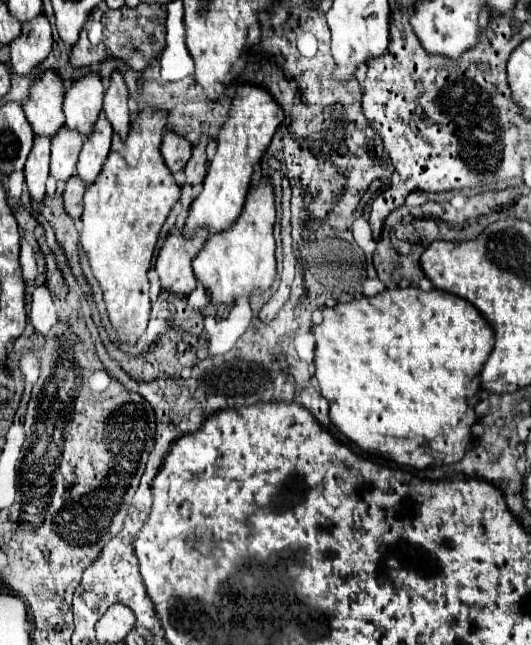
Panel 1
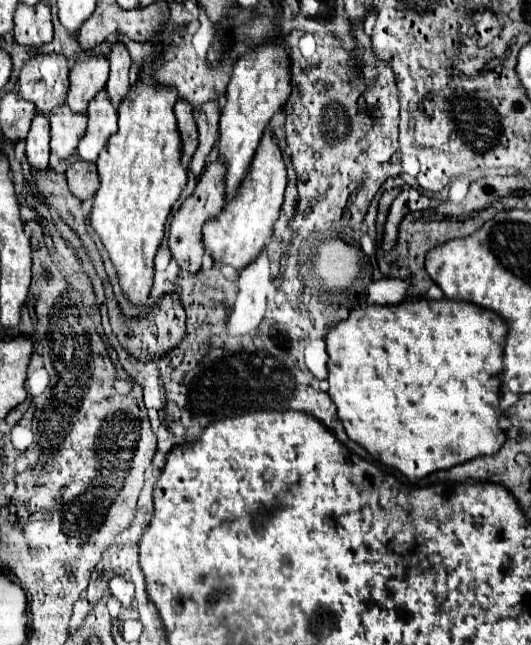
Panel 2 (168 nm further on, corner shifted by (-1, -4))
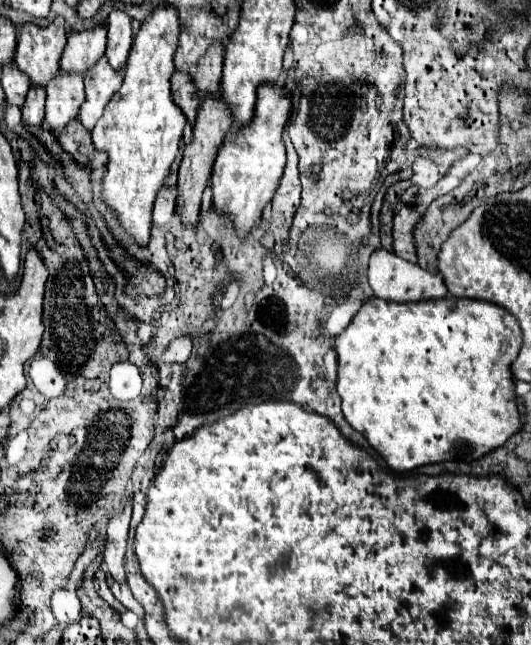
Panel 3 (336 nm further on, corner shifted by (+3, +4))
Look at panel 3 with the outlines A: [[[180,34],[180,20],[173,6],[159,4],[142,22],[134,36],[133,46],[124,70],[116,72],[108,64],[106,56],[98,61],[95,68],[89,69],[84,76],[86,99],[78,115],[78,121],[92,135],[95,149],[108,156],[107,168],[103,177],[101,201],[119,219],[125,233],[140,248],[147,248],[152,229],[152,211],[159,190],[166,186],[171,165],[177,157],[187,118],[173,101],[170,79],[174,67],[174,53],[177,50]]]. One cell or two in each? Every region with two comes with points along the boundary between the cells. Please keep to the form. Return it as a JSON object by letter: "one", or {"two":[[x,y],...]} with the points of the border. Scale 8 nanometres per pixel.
{"A":{"two":[[124,70],[120,86],[110,97],[104,112],[94,123],[90,132]]}}

